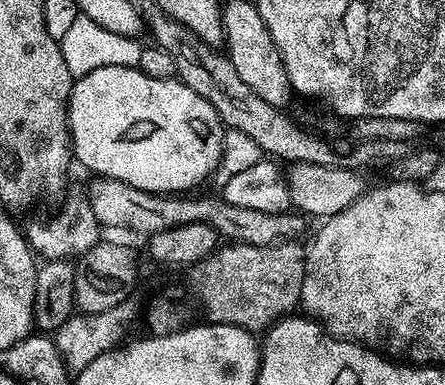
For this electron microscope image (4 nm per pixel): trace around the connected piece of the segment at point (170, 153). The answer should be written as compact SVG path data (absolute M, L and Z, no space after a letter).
M108 65L104 69L92 69L92 73L80 75L75 78L74 88L70 90L70 105L68 108L68 122L70 124L70 145L72 155L75 160L78 159L87 167L94 171L95 176L103 179L114 179L116 182L127 183L129 187L135 187L141 191L152 191L155 193L190 193L197 183L202 183L211 174L215 174L218 167L218 161L222 156L222 136L224 134L224 124L216 109L200 97L188 85L184 85L182 80L175 77L173 79L157 79L148 77L139 71L137 67L121 67L120 65Z

